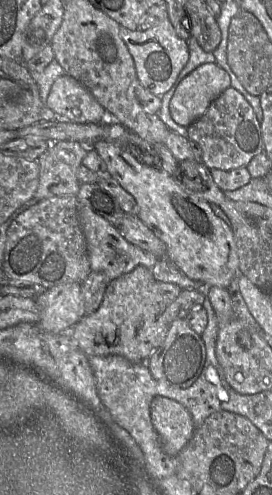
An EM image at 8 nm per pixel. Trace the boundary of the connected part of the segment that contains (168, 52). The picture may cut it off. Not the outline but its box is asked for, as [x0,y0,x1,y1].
[120,18,189,97]

